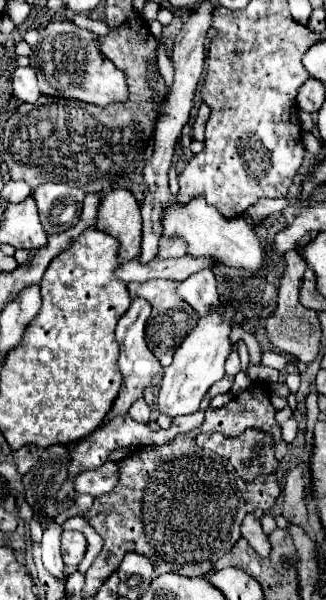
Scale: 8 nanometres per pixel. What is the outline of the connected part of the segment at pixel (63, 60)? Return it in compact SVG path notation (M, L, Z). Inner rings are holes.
M70 20L48 22L40 30L40 40L30 52L30 66L38 74L40 90L46 96L74 98L96 106L122 102L128 96L124 72L106 60L98 48L98 36L90 30L78 28Z

